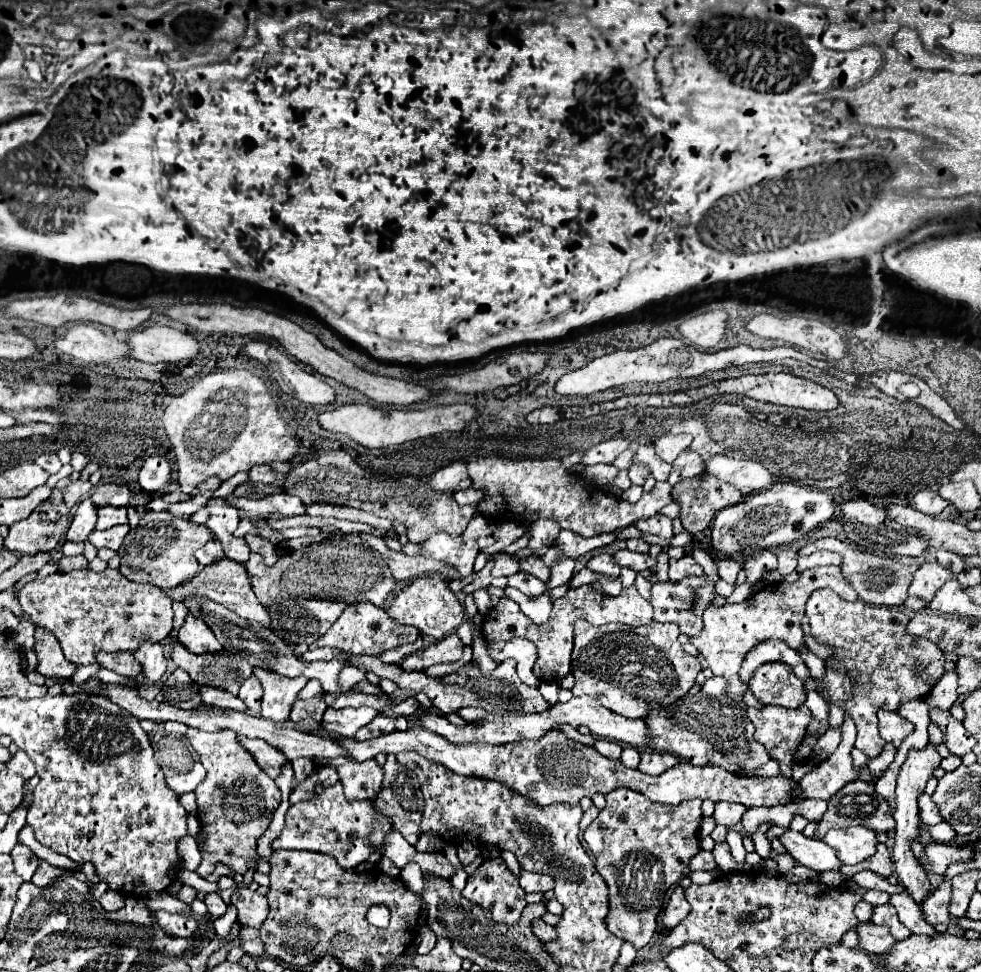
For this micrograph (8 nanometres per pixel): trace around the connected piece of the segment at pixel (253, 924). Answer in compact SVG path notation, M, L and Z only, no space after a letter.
M241 888L231 896L231 904L237 908L239 912L239 922L241 926L249 926L249 928L259 928L269 912L267 906L267 898L251 892L249 888Z

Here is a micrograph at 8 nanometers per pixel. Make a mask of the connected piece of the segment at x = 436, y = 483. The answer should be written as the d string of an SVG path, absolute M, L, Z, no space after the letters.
M451 462L431 476L429 486L437 492L457 492L463 480L467 480L467 466L463 462Z

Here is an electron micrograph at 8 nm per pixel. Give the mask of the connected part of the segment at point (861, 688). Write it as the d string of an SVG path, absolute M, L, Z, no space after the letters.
M823 588L815 590L807 600L807 616L811 627L811 634L821 644L831 644L833 654L825 660L825 680L817 680L817 692L831 704L837 704L843 712L851 716L851 720L857 726L857 742L855 748L859 748L865 756L875 758L881 754L885 740L879 736L877 730L877 710L889 708L893 712L899 710L903 702L917 700L929 696L931 688L939 678L945 674L945 654L937 650L937 646L925 638L909 636L905 634L905 626L909 624L909 616L901 610L893 610L887 606L871 606L861 600L857 602L845 602L841 596L837 596L833 590Z

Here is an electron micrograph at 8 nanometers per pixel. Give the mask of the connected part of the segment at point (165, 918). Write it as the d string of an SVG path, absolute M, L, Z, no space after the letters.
M159 910L153 914L153 920L165 930L165 934L173 934L173 938L191 938L197 932L197 922L183 916L183 914L169 914L165 910Z

